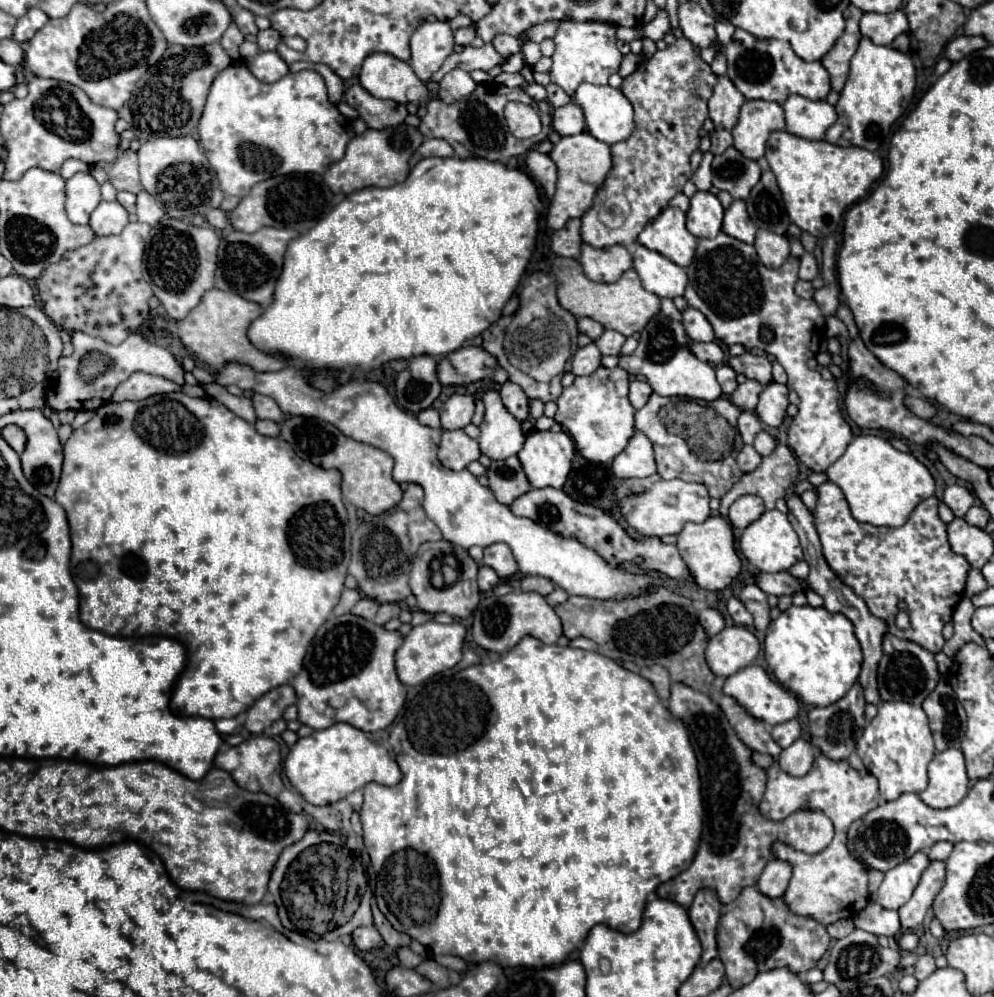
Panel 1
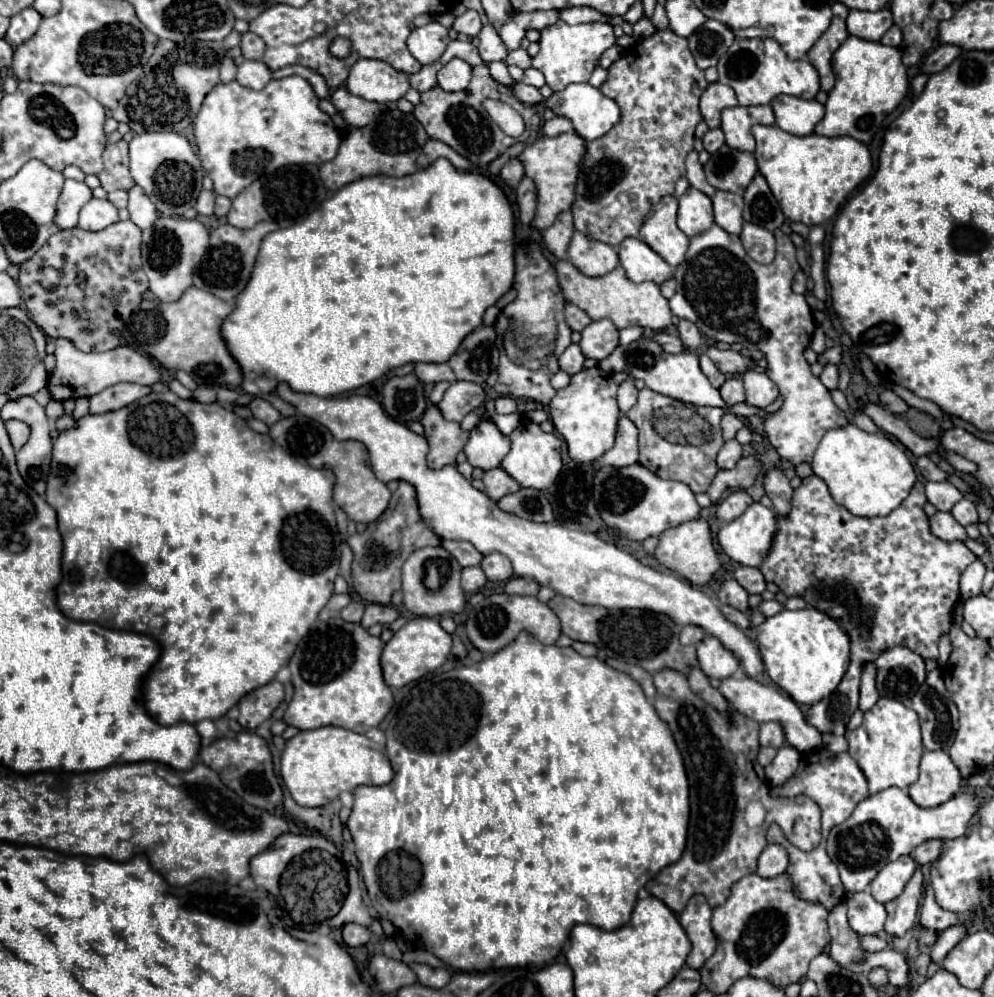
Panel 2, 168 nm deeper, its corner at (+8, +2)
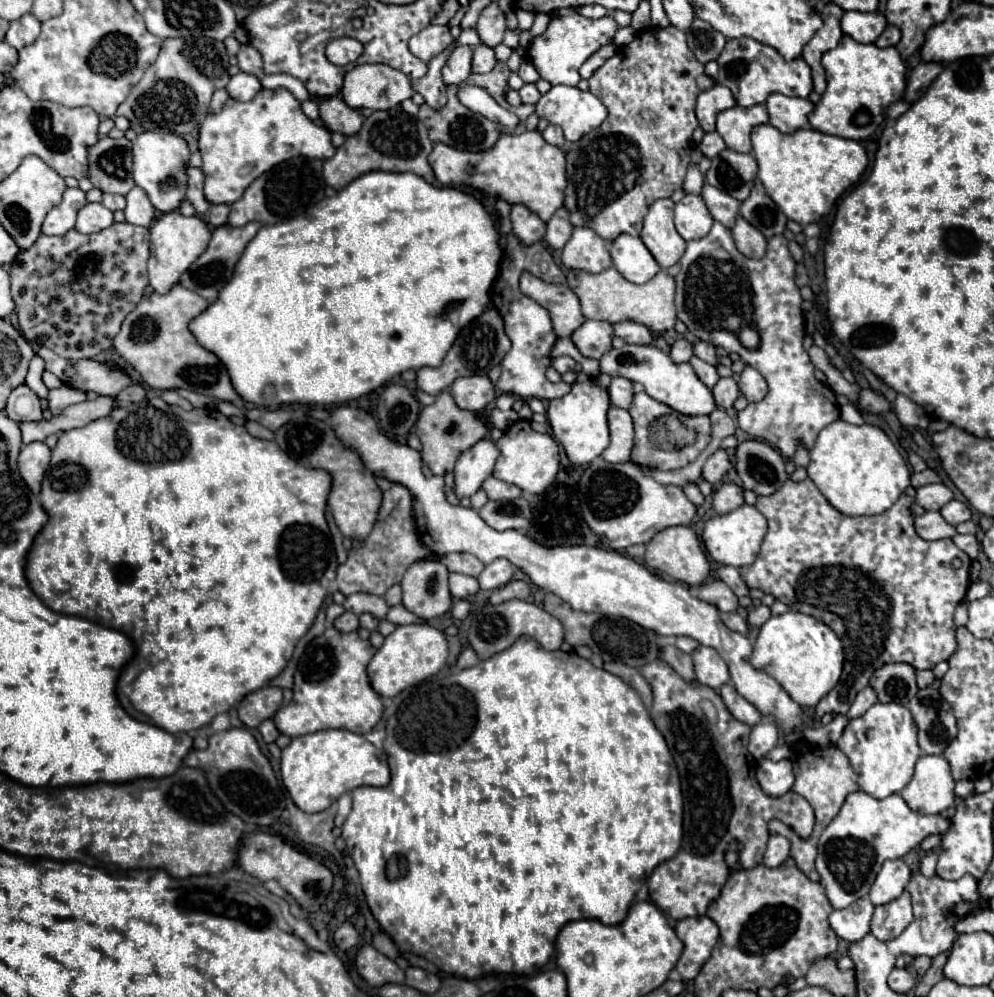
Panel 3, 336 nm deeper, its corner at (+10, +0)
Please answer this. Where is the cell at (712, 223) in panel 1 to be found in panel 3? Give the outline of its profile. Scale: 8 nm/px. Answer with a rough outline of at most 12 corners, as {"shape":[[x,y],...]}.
{"shape":[[702,196],[676,204],[674,224],[688,242],[708,234],[712,216]]}

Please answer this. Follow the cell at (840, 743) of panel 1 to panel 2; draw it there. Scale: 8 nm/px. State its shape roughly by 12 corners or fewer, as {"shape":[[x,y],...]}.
{"shape":[[818,476],[758,570],[838,620],[850,668],[808,724],[844,734],[886,648],[938,658],[976,556],[924,484],[858,518]]}

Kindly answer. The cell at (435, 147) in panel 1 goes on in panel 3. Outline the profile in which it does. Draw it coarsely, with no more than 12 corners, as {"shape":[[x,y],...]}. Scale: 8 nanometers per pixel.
{"shape":[[540,132],[502,134],[488,152],[434,144],[442,186],[564,206],[566,152]]}

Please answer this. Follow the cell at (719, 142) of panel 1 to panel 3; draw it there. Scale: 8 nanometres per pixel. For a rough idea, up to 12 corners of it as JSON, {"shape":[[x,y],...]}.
{"shape":[[718,132],[704,134],[698,148],[714,158],[726,148]]}

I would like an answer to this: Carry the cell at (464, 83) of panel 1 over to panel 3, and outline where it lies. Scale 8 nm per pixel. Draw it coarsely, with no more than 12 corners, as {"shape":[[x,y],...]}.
{"shape":[[458,44],[442,68],[448,86],[472,74],[472,48]]}

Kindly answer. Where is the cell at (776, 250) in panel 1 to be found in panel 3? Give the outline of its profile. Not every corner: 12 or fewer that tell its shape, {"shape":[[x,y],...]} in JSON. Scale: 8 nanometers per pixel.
{"shape":[[738,216],[732,236],[748,258],[764,258],[768,242]]}

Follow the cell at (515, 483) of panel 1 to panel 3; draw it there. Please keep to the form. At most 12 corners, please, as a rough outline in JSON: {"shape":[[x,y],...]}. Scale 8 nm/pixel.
{"shape":[[494,476],[482,488],[490,500],[512,500],[522,494],[518,486]]}

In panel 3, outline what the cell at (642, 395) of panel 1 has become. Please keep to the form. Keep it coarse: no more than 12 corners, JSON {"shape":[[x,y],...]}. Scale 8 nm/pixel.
{"shape":[[628,378],[608,386],[612,406],[628,410],[634,396]]}

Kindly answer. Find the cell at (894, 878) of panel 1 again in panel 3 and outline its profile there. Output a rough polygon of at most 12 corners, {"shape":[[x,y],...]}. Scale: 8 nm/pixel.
{"shape":[[886,860],[870,888],[874,906],[896,900],[910,882],[904,860]]}

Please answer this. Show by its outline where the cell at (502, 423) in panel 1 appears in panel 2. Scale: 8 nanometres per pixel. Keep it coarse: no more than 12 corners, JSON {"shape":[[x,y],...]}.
{"shape":[[482,420],[464,446],[472,468],[492,470],[510,442],[492,420]]}

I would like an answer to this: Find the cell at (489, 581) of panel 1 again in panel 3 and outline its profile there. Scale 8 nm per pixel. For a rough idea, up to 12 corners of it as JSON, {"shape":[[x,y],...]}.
{"shape":[[450,574],[454,598],[468,598],[480,590],[478,580]]}

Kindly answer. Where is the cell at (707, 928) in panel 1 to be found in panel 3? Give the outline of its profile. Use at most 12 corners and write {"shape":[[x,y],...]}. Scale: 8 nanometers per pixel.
{"shape":[[708,916],[684,918],[676,934],[684,952],[676,964],[694,980],[712,954],[718,926]]}

